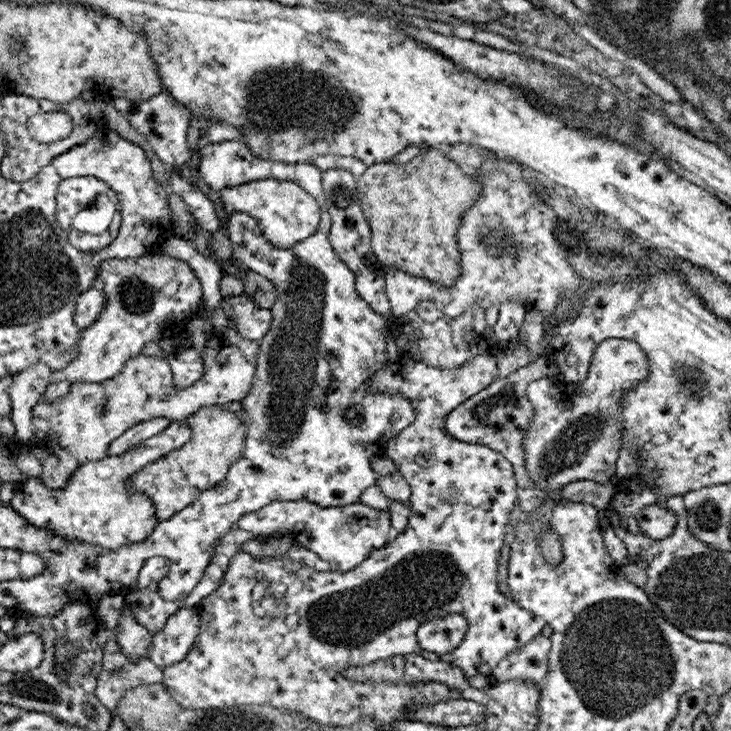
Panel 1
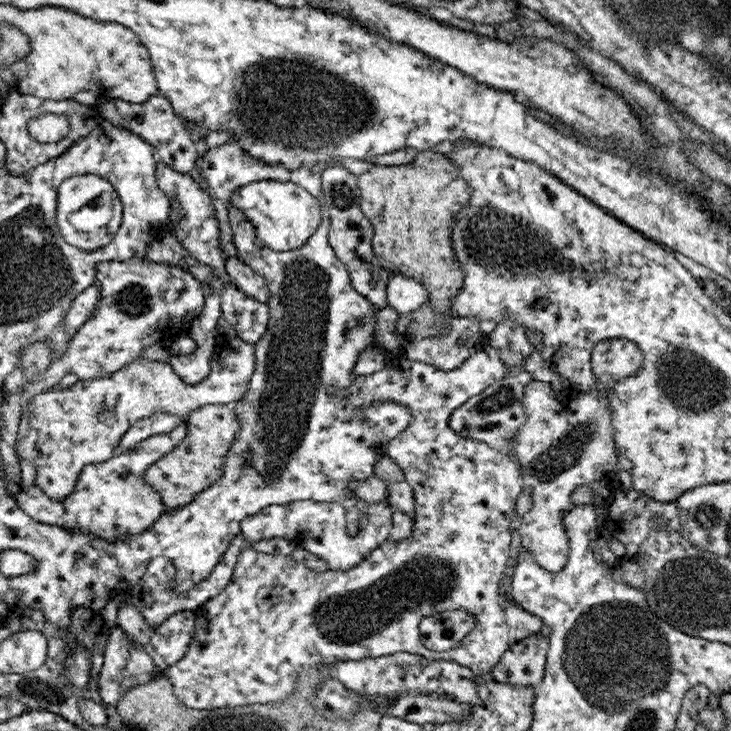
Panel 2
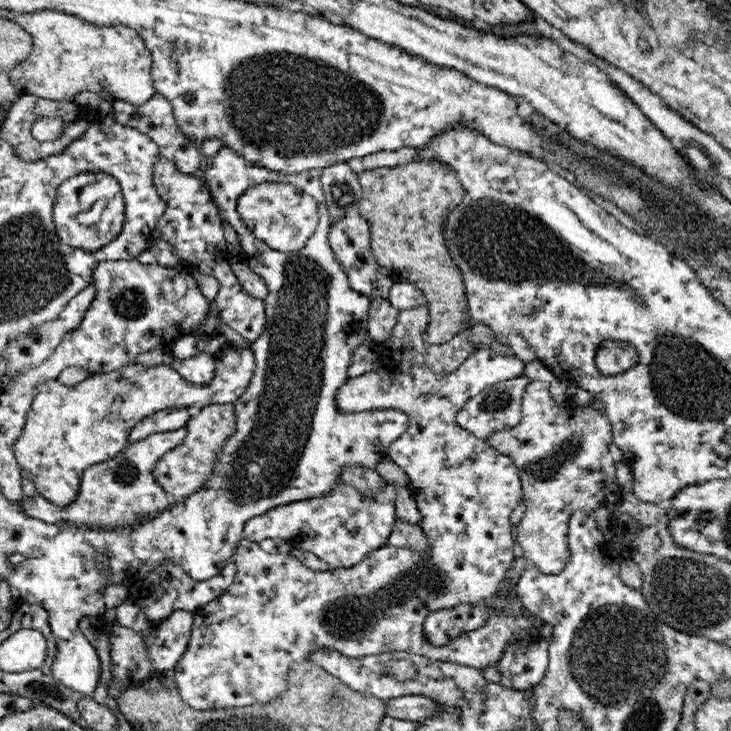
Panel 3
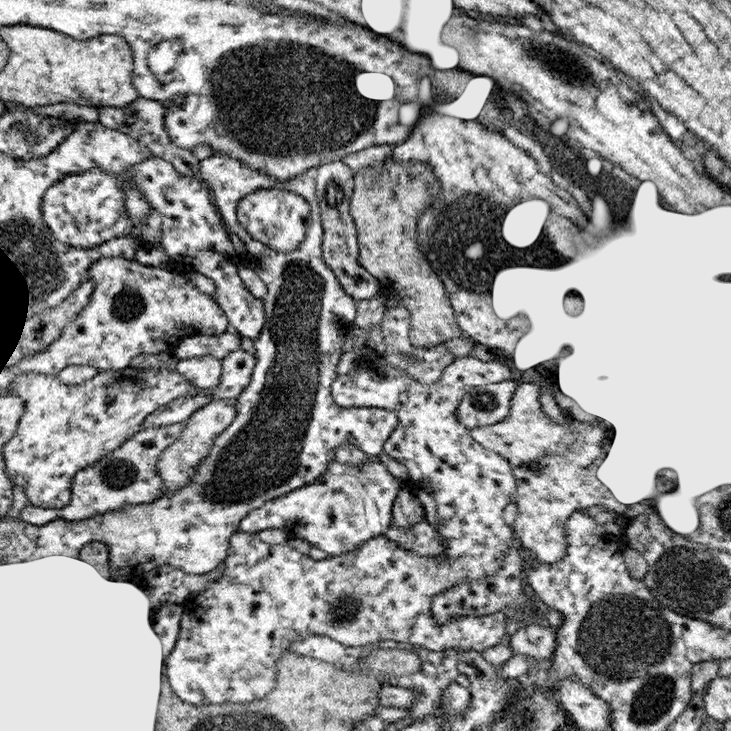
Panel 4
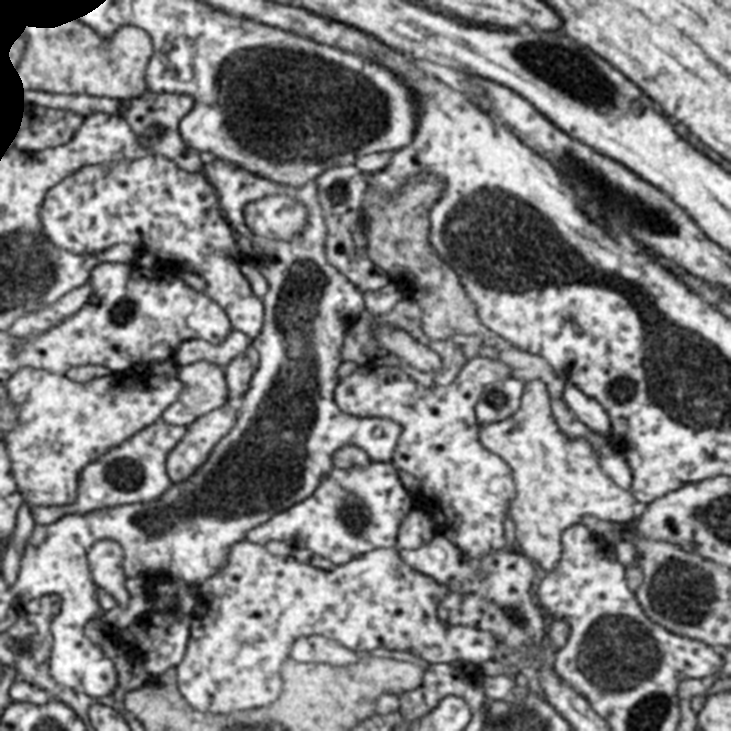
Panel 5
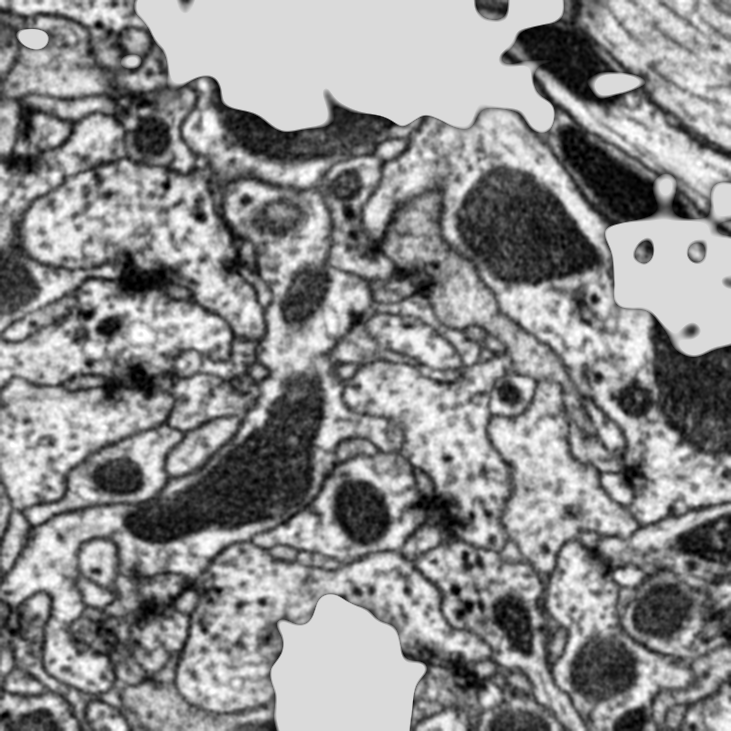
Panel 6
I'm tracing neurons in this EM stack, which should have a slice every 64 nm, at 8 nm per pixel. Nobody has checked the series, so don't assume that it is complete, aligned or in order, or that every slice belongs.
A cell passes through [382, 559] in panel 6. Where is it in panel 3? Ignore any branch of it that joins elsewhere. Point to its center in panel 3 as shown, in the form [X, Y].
[276, 612]

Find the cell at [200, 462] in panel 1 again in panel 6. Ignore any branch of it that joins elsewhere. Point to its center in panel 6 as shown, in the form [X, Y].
[200, 442]

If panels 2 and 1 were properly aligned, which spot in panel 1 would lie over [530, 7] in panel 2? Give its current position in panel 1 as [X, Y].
[530, 7]

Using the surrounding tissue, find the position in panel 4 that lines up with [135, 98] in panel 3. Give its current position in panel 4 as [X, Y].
[119, 104]

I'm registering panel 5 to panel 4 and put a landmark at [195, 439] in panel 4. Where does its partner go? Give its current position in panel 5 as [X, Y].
[197, 444]

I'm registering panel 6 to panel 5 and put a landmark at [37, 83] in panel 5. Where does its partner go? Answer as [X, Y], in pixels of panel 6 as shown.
[33, 86]

